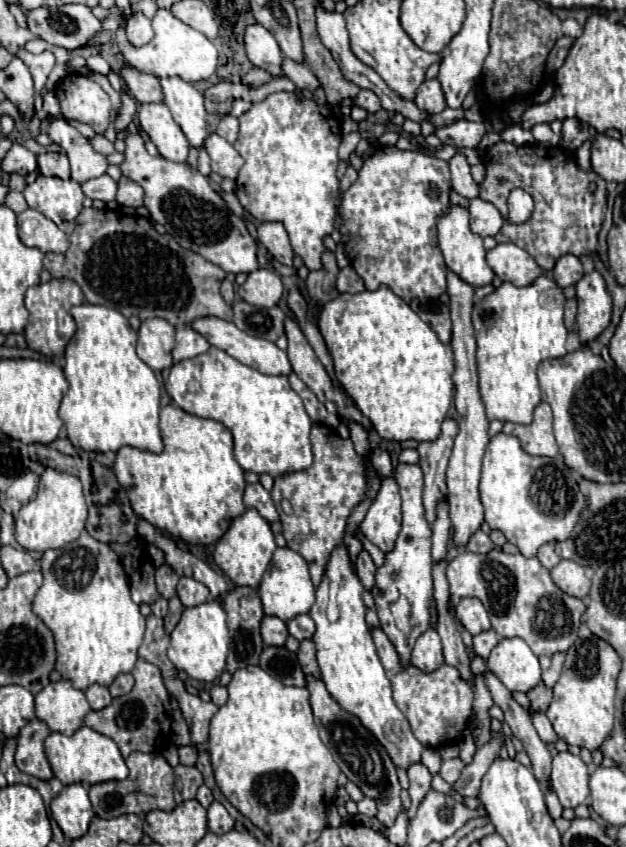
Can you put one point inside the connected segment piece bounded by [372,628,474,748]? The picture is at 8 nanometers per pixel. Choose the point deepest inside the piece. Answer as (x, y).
(437, 705)

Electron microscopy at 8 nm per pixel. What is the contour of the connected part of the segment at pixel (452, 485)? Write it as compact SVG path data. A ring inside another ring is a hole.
M448 272L448 296L450 296L450 314L452 314L452 352L454 352L454 386L456 386L456 396L454 404L460 414L460 428L458 436L454 440L454 450L448 462L446 470L446 484L448 484L448 504L450 504L450 520L452 520L452 540L456 546L466 548L468 540L478 532L480 524L484 522L484 508L478 496L478 480L480 480L480 466L482 466L482 456L484 450L490 442L488 438L488 420L484 416L484 406L480 400L478 392L478 374L476 374L476 340L474 340L474 330L470 322L472 314L472 296L474 288L466 282L462 282L456 274Z

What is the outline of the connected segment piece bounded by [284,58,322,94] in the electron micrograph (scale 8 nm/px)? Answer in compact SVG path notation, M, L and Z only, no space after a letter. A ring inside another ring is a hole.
M284 60L284 76L288 76L300 90L306 90L306 92L316 92L322 84L320 80L316 78L316 74L306 66L306 64L300 64L300 62L294 62L294 60Z

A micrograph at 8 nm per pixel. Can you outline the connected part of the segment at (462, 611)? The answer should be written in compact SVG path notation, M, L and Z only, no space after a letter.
M462 598L460 604L456 606L456 616L470 634L480 634L484 630L490 630L488 612L476 598Z

